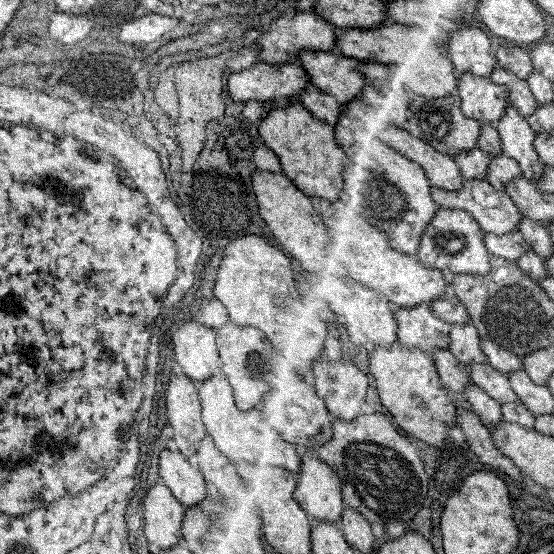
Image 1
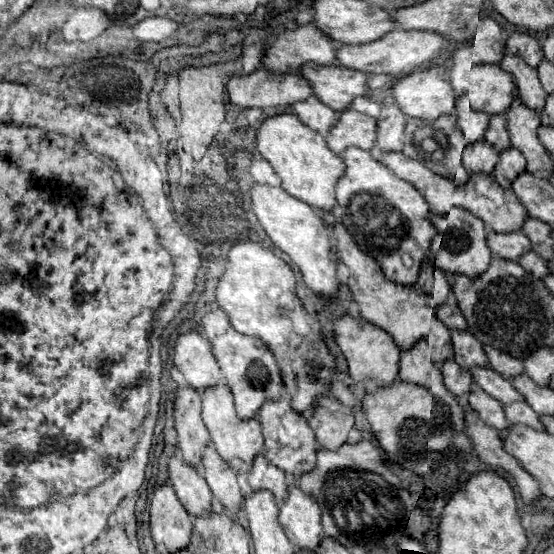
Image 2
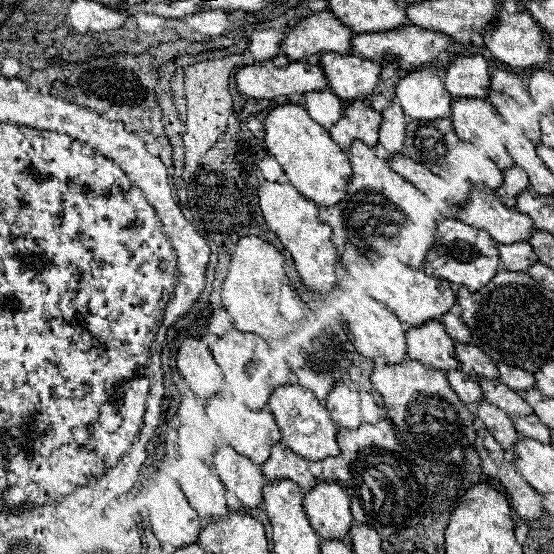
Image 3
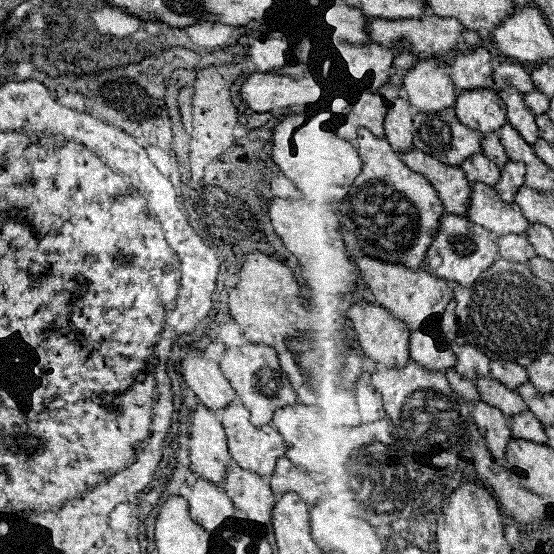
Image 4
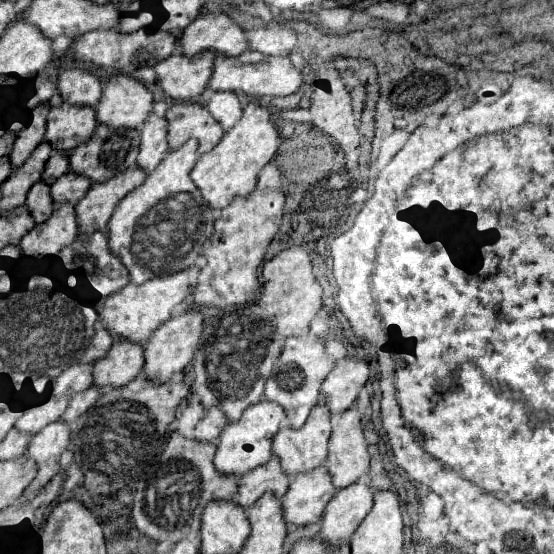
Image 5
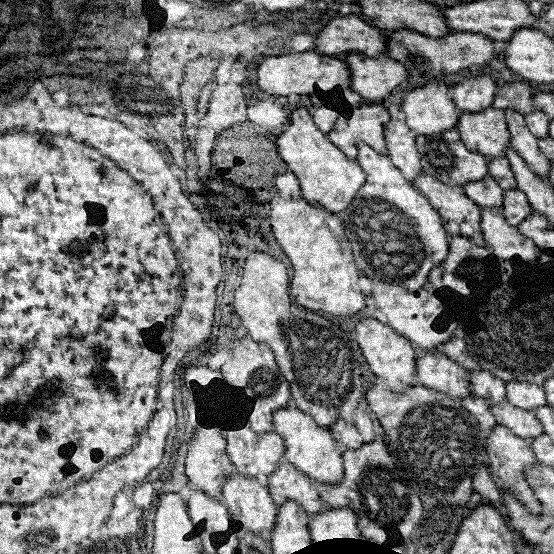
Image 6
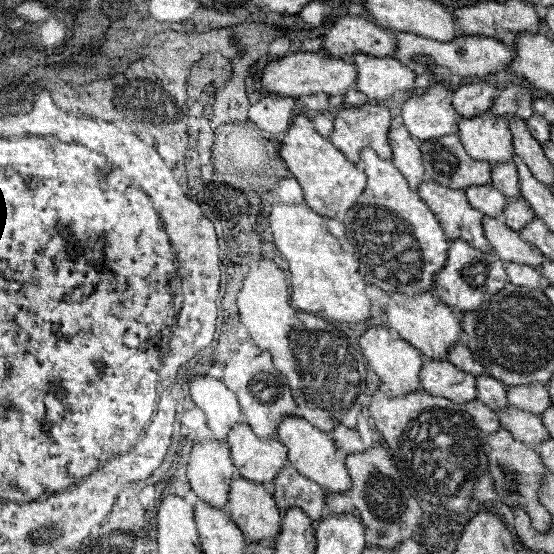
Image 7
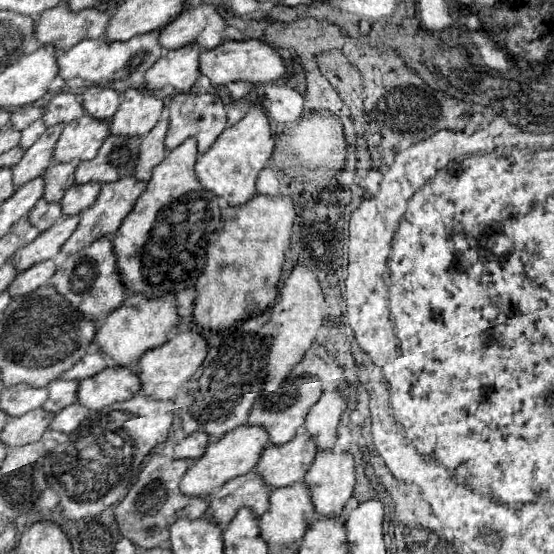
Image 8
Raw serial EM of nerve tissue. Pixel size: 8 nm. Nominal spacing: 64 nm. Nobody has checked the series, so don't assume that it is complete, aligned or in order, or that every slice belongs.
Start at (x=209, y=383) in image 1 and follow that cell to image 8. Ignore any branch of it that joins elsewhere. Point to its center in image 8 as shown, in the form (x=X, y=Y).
(x=284, y=465)

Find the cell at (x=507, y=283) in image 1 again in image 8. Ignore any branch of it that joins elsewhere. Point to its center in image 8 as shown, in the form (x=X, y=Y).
(x=39, y=338)

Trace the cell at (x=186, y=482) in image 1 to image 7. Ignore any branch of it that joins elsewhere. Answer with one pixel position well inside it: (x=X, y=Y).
(x=223, y=545)

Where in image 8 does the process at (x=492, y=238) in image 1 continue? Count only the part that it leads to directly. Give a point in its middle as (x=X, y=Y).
(x=29, y=280)

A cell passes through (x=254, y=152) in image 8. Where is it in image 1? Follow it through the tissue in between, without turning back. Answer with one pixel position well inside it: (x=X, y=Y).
(x=310, y=157)

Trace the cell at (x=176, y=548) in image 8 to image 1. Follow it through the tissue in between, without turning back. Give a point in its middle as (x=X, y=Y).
(x=319, y=489)

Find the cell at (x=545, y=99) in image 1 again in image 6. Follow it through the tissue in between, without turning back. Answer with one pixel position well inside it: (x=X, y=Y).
(x=538, y=122)

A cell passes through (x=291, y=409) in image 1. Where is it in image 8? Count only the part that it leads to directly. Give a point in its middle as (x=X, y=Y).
(x=233, y=455)

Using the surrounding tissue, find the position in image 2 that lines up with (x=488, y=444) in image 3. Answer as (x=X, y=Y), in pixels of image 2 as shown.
(x=487, y=437)

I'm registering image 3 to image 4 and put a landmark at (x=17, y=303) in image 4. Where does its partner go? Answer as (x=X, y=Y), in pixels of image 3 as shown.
(x=20, y=289)

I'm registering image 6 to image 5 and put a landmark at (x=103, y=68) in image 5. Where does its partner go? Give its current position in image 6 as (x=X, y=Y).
(x=450, y=68)

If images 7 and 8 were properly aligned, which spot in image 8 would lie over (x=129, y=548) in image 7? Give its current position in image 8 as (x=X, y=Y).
(x=415, y=551)

